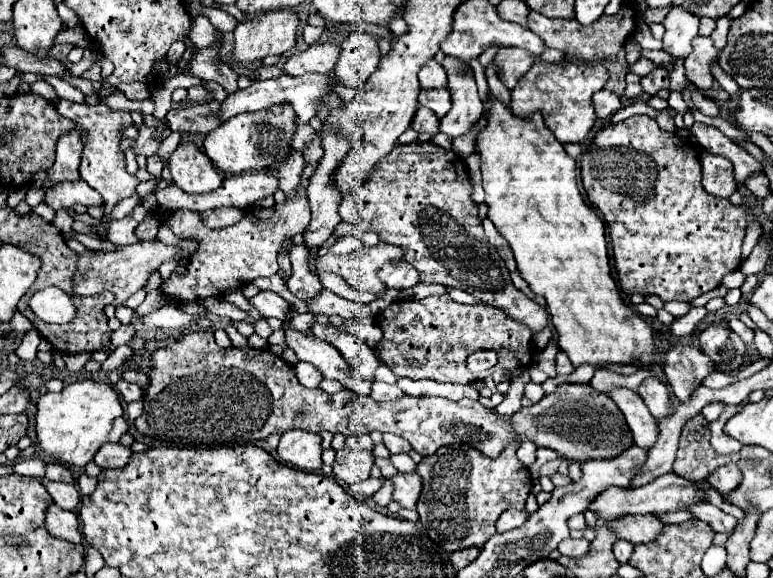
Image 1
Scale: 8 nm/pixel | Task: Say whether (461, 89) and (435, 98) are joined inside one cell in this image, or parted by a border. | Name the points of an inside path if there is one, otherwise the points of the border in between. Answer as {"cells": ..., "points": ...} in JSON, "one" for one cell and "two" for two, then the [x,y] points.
{"cells":"two","points":[[440,119],[442,119],[442,117],[445,117],[452,108],[452,98],[448,88]]}

